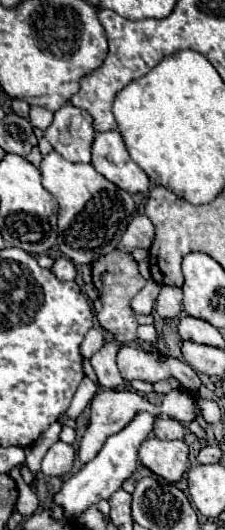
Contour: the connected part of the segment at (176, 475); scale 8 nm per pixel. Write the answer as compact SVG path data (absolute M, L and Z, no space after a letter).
M152 437L142 443L140 461L158 477L176 483L190 467L188 445L184 441L162 441Z

